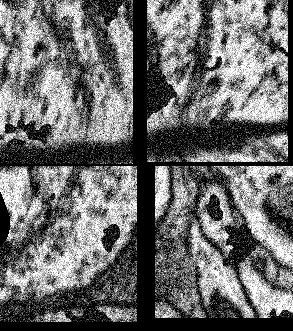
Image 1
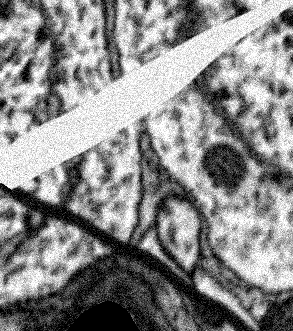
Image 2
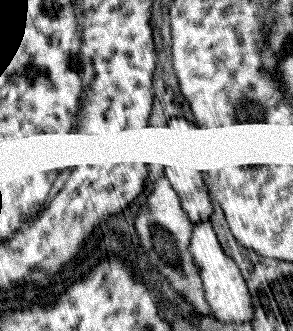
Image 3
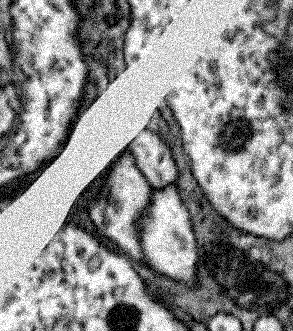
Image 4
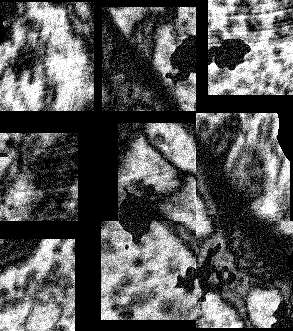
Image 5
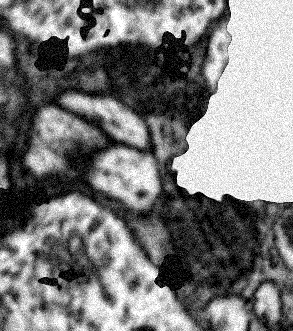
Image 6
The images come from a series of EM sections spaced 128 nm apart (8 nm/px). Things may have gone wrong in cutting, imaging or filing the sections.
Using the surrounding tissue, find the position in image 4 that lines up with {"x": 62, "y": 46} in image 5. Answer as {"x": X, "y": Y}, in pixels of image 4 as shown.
{"x": 10, "y": 9}

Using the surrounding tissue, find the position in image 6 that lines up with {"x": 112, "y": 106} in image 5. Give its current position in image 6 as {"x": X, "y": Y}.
{"x": 100, "y": 117}

